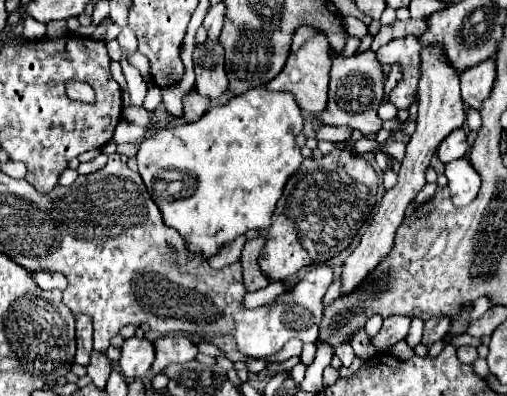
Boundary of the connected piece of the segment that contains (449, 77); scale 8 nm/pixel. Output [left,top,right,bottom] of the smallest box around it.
[341,46,465,296]

